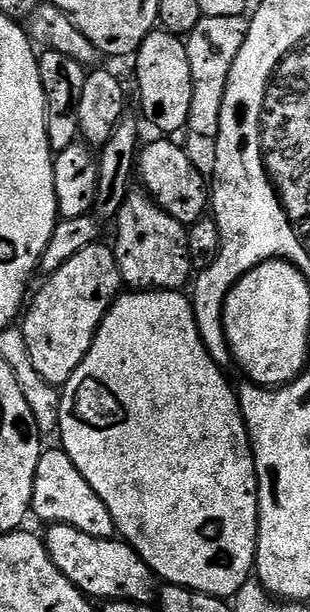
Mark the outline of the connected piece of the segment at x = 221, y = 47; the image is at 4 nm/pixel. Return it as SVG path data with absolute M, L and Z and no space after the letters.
M204 16L186 37L188 61L191 65L192 96L191 111L188 115L188 131L201 138L216 139L221 118L223 96L231 66L242 50L249 33L249 20L245 16L211 18Z

